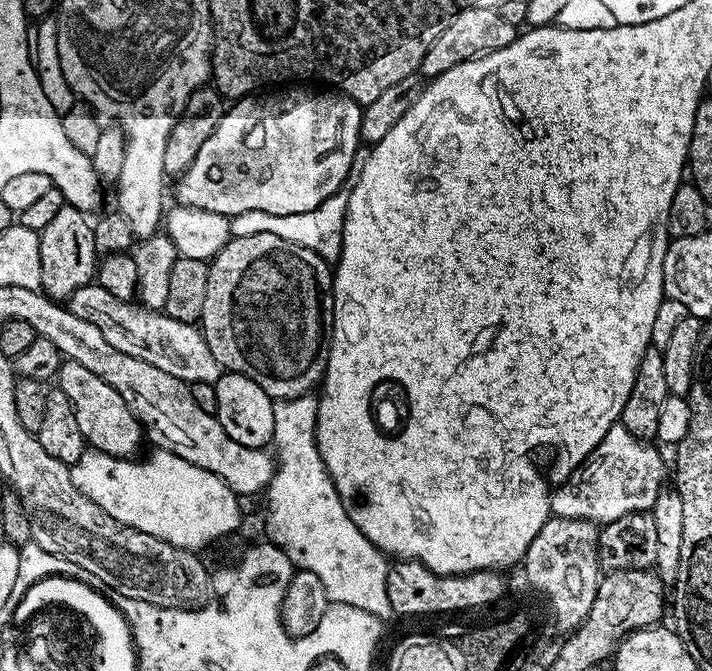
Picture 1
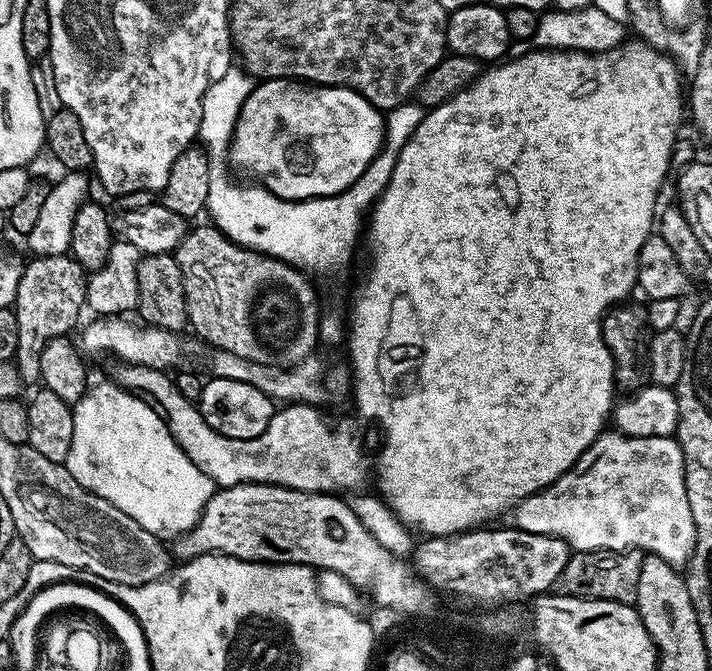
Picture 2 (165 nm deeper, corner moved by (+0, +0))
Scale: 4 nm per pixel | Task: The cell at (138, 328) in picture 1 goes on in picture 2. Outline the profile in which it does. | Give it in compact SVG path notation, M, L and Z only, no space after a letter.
M221 348L209 351L209 353L208 368L212 371L213 377L246 382L262 390L262 394L266 394L273 402L303 402L313 406L340 404L344 399L349 399L352 390L352 369L346 366L343 359L327 364L320 354L313 354L289 367L275 368L258 362L250 362L246 358L238 358L238 354L230 354Z

